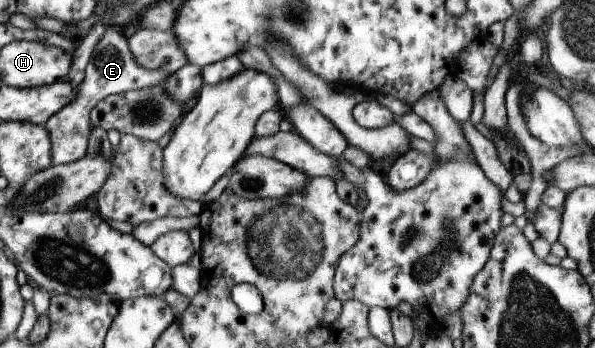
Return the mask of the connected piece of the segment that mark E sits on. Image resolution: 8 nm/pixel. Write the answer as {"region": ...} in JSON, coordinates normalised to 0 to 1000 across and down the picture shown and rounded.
{"region":[[[176,72],[176,95],[153,155],[143,224],[131,247],[133,259],[129,259],[126,287],[86,333],[76,356],[76,368],[86,391],[86,471],[103,474],[126,466],[148,440],[148,414],[155,382],[150,328],[168,287],[183,273],[264,247],[277,236],[284,216],[284,207],[277,207],[277,201],[254,201],[234,190],[220,155],[215,98],[197,75]]]}

